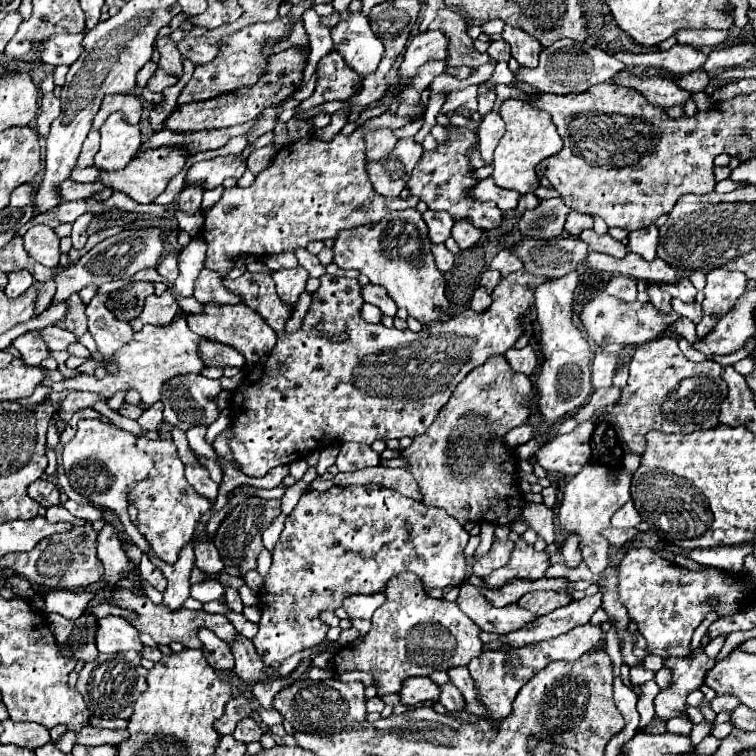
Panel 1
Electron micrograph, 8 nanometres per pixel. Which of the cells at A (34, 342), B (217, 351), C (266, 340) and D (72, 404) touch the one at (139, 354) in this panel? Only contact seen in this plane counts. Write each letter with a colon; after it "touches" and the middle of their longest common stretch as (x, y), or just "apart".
A: apart
B: touches (199, 354)
C: touches (191, 329)
D: touches (87, 391)

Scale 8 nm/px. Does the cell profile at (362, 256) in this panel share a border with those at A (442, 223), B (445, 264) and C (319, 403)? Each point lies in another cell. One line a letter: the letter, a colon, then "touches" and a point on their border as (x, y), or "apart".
A: touches (427, 229)
B: touches (435, 260)
C: touches (431, 322)

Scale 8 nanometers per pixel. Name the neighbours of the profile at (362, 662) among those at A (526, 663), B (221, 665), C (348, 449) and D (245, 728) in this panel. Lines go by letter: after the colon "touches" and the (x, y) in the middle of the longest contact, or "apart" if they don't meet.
A: touches (473, 658)
B: apart
C: apart
D: apart

